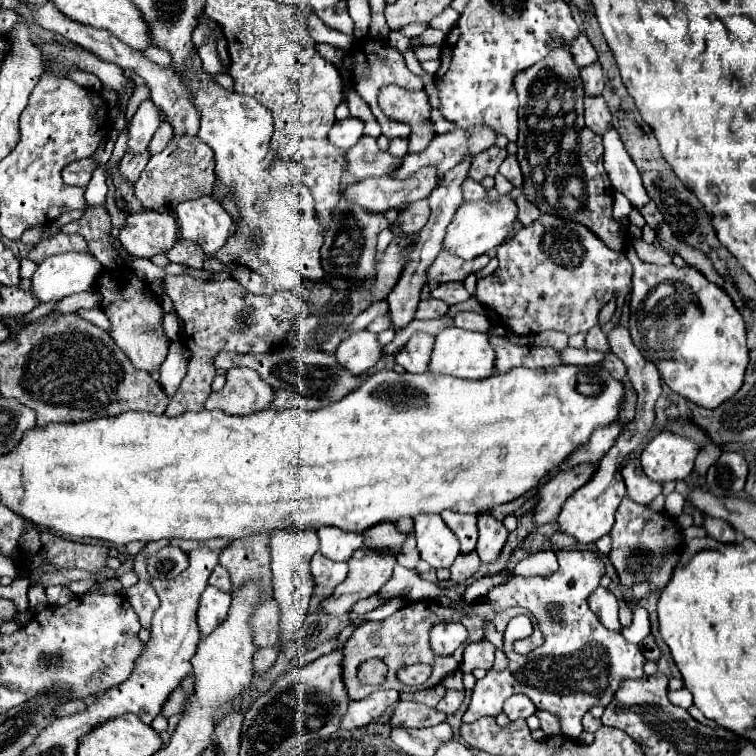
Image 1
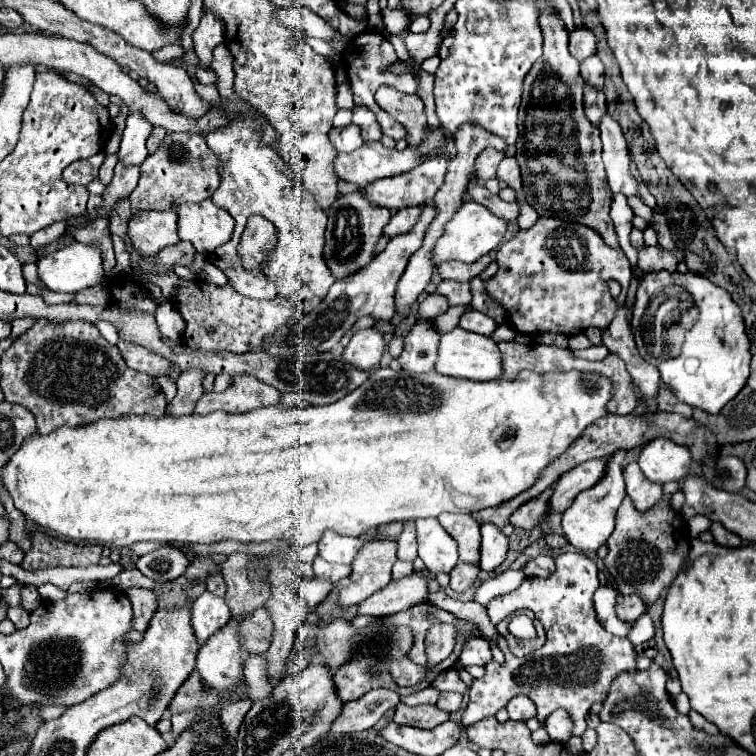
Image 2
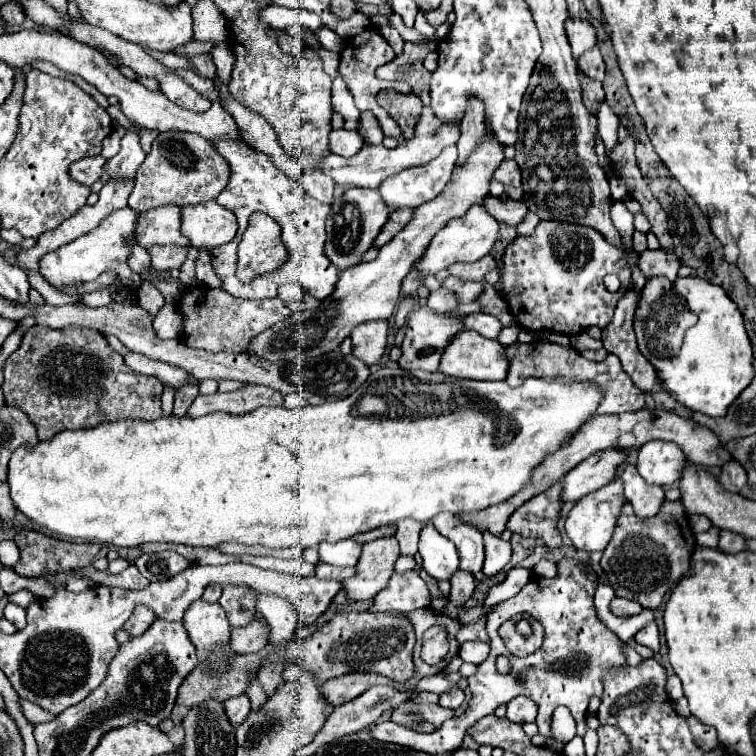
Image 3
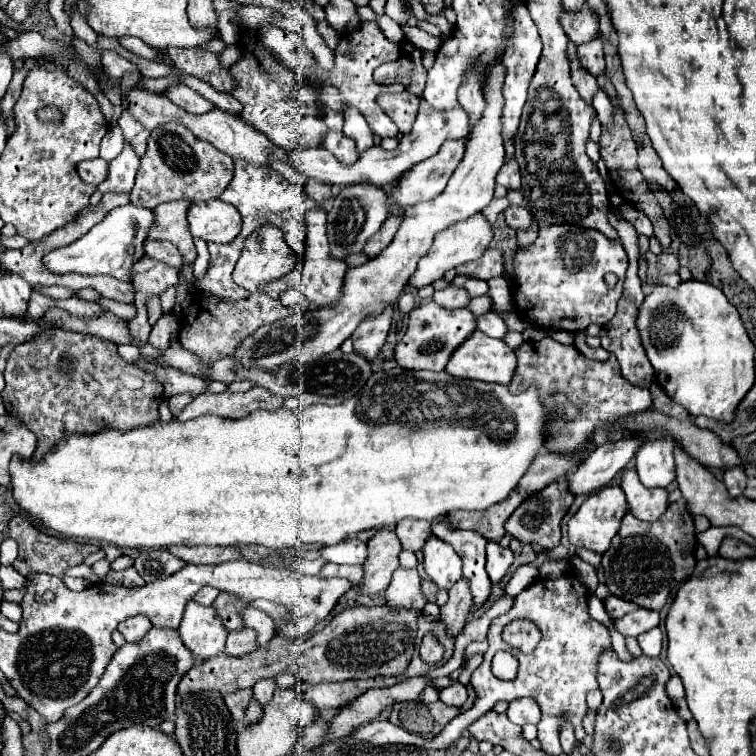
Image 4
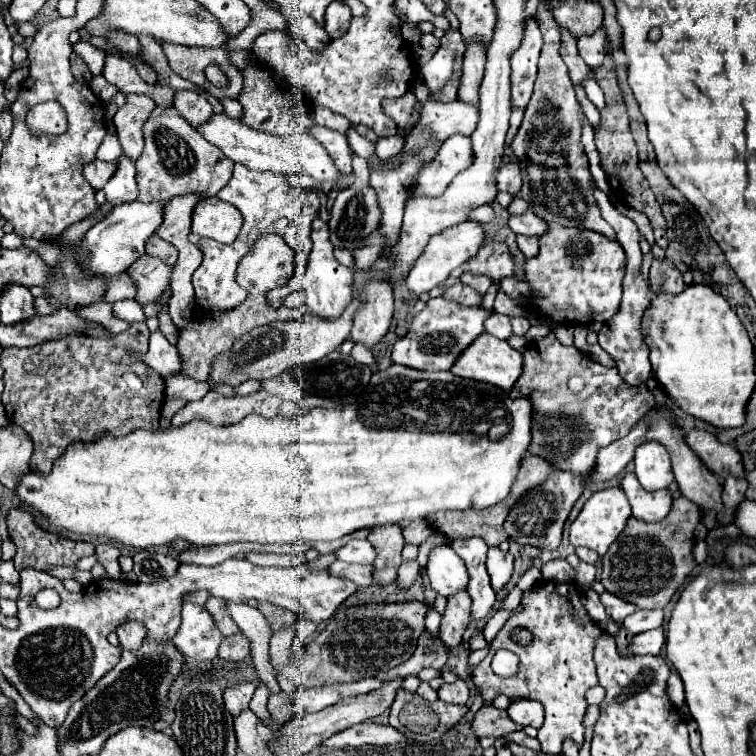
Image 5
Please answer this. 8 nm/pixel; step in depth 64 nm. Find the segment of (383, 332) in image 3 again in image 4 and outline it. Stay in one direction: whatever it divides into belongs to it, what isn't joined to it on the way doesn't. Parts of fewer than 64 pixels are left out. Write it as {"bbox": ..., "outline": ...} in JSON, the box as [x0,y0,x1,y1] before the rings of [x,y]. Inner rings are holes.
{"bbox":[350,304,394,362],"outline":[[[388,304],[382,310],[382,314],[364,318],[360,322],[360,326],[354,330],[354,334],[350,336],[352,342],[354,342],[354,350],[360,352],[370,362],[378,356],[382,344],[386,342],[390,322],[392,322],[392,312],[394,312],[394,308]]]}

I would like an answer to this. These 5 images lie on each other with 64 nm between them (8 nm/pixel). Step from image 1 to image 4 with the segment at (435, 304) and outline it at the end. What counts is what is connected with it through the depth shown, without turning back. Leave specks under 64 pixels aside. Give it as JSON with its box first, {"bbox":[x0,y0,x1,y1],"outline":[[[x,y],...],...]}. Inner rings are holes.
{"bbox":[434,286,470,308],"outline":[[[448,286],[444,290],[436,290],[434,292],[434,300],[438,304],[442,304],[444,308],[464,308],[470,304],[470,296],[468,292],[464,292],[464,288],[458,286]]]}

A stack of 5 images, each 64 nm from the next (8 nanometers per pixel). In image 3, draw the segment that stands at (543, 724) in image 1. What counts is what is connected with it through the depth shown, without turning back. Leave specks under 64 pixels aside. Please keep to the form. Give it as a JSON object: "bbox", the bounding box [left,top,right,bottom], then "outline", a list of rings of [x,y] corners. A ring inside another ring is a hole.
{"bbox":[552,708,576,744],"outline":[[[558,708],[554,712],[552,732],[554,732],[554,738],[560,740],[562,744],[568,744],[576,736],[576,722],[574,722],[572,714],[566,708]]]}

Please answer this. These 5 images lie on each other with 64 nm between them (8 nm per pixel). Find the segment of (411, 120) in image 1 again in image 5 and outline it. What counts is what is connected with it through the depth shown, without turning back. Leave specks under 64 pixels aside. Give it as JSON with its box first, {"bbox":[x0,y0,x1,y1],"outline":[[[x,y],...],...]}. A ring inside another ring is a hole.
{"bbox":[384,92,416,128],"outline":[[[406,92],[402,98],[398,100],[386,100],[384,102],[384,112],[388,112],[388,116],[400,126],[404,128],[406,122],[410,120],[410,114],[412,114],[412,108],[416,104],[416,98],[412,92]]]}

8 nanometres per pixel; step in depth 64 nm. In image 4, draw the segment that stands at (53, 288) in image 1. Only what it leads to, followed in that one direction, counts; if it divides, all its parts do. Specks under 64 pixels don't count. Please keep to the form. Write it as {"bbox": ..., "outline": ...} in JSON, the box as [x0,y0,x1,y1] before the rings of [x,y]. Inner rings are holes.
{"bbox":[42,204,154,282],"outline":[[[134,204],[118,206],[100,224],[96,224],[86,236],[82,236],[74,244],[48,252],[42,262],[48,270],[56,274],[66,274],[66,272],[78,272],[84,276],[108,274],[122,282],[130,282],[132,280],[130,268],[144,256],[144,240],[152,224],[154,224],[152,208],[140,208]]]}

